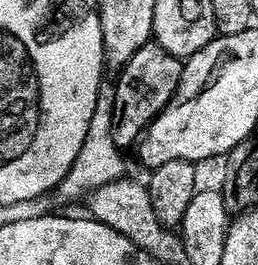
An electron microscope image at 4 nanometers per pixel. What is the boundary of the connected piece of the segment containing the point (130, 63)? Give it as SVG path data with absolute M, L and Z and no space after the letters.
M154 40L138 48L138 52L134 52L130 60L126 60L115 79L112 136L116 146L126 148L137 145L148 125L163 112L166 103L176 95L181 69L181 59L166 52L166 48L162 48Z

